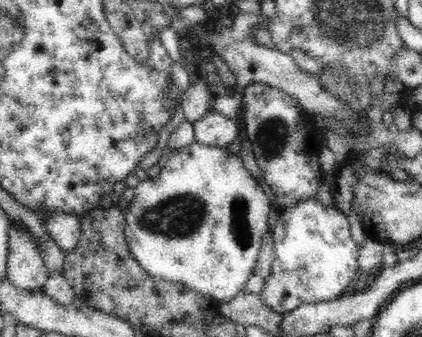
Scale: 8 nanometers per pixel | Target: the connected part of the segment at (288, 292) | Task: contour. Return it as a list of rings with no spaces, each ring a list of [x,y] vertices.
[[[308,198],[289,210],[279,212],[271,233],[275,255],[270,274],[259,294],[267,307],[284,314],[302,303],[328,302],[348,293],[360,272],[360,248],[352,240],[347,216],[335,205],[325,206],[316,198]]]

